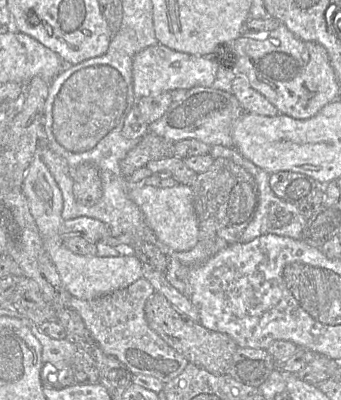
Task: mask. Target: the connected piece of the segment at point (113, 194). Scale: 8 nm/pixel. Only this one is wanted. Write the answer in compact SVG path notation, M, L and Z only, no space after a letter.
M120 169L119 171L121 176L116 176L109 170L100 171L103 193L99 201L93 206L85 206L77 202L73 194L72 177L68 176L68 183L64 185L64 190L62 190L63 208L61 216L63 220L70 220L77 217L89 217L99 220L110 228L111 236L132 236L134 240L143 240L156 245L167 257L173 257L174 250L158 240L154 232L147 225L141 210L130 198L128 179L123 176Z

